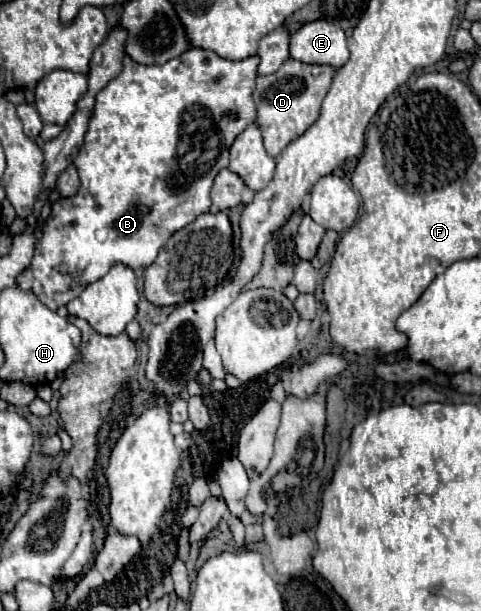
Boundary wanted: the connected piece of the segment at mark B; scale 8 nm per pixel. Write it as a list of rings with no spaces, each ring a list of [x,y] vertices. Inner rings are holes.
[[[189,48],[165,64],[151,66],[137,64],[125,56],[123,70],[95,96],[85,142],[73,162],[81,178],[81,188],[75,196],[61,198],[51,206],[51,216],[43,226],[43,238],[35,244],[35,256],[29,268],[17,276],[17,284],[25,290],[33,290],[43,304],[57,310],[75,298],[85,284],[103,278],[115,262],[127,264],[133,270],[153,264],[173,232],[185,228],[199,214],[209,212],[209,192],[217,172],[229,164],[233,140],[255,122],[251,92],[255,88],[257,66],[259,56],[231,62],[203,48]],[[187,122],[211,122],[211,138],[205,140],[205,146],[199,152],[199,168],[195,168],[193,174],[179,168],[179,142]]]

